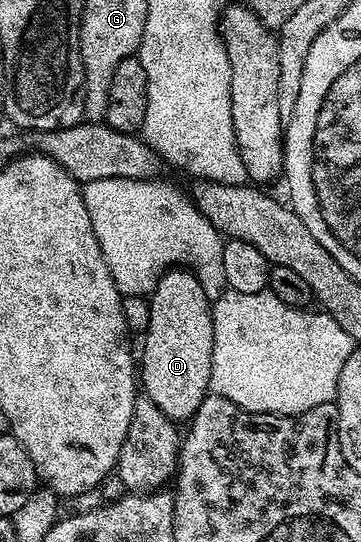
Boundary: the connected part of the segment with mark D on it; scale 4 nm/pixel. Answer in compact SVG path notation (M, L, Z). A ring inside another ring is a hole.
M170 268L161 275L156 288L149 298L151 324L143 335L145 347L139 350L139 386L144 397L151 400L171 421L185 424L203 404L211 380L211 364L215 348L215 328L213 327L213 308L210 295L203 292L197 275L189 268Z

